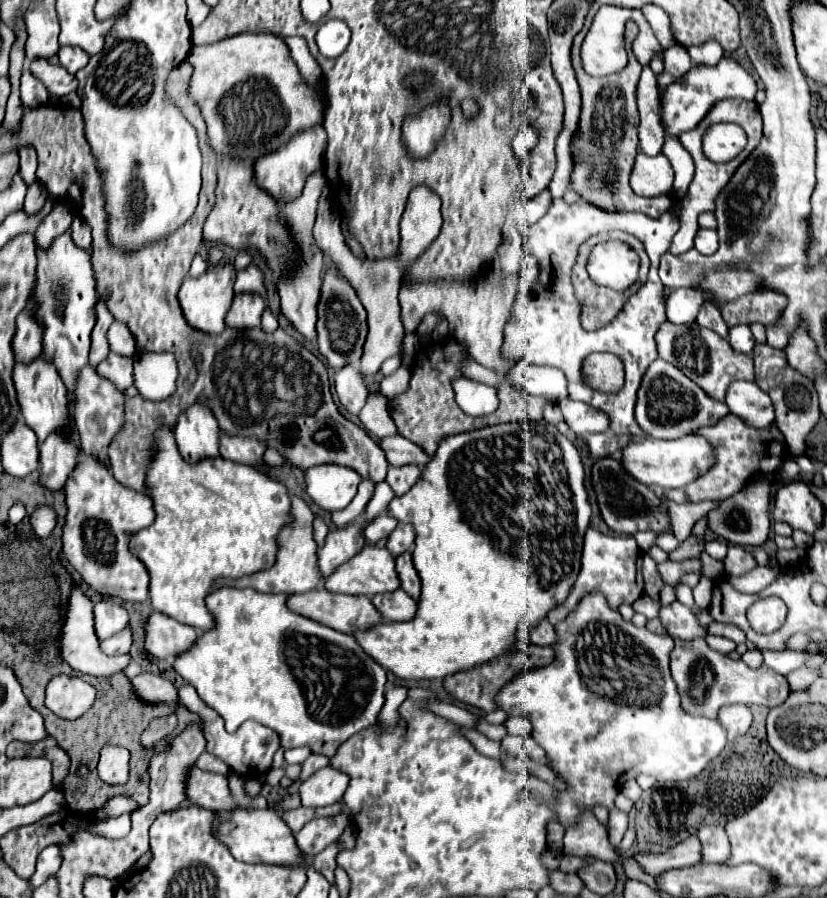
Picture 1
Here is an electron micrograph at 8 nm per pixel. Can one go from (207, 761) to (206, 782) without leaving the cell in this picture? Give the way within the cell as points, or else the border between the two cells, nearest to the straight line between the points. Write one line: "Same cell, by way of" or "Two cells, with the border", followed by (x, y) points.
Two cells, with the border (195, 766), (197, 766), (199, 769), (202, 769), (203, 771), (213, 772), (228, 777)

